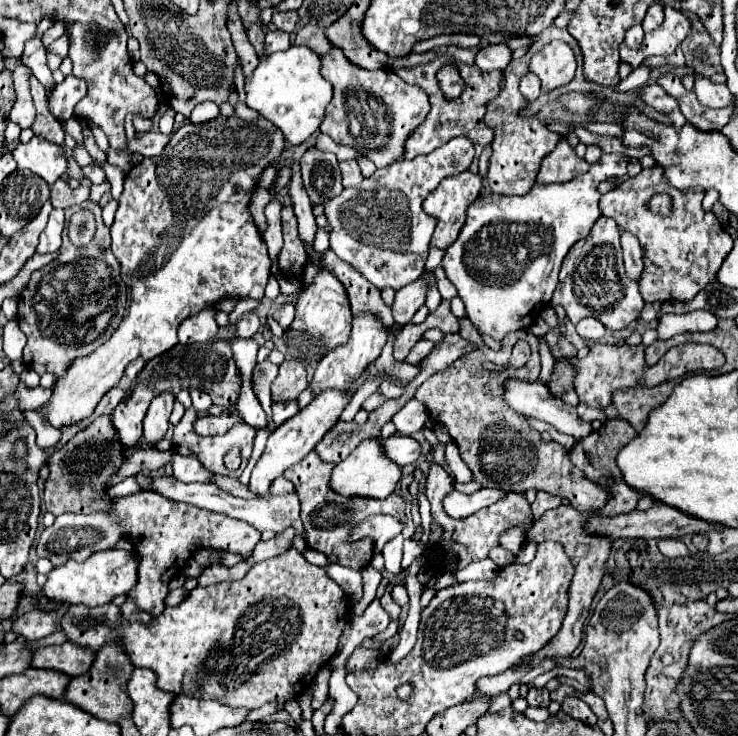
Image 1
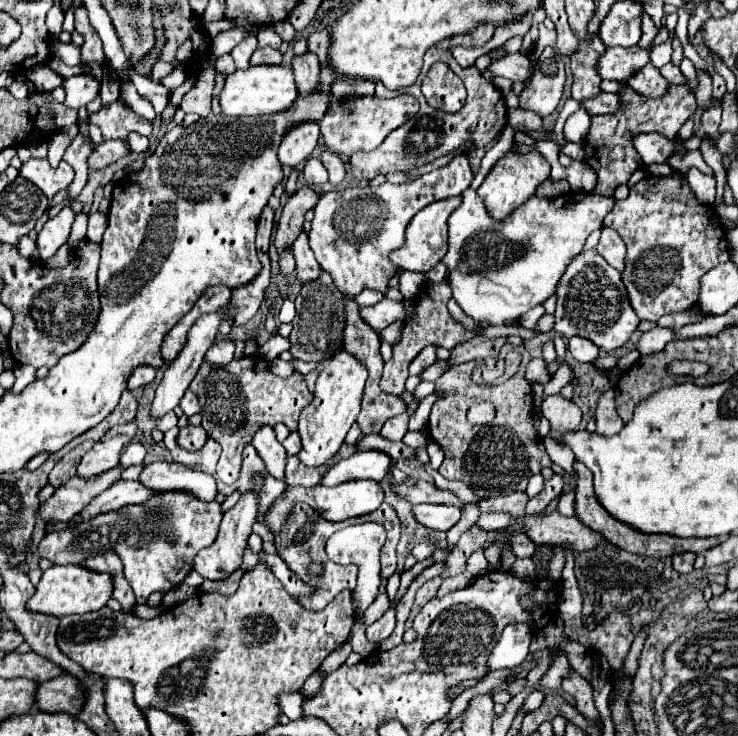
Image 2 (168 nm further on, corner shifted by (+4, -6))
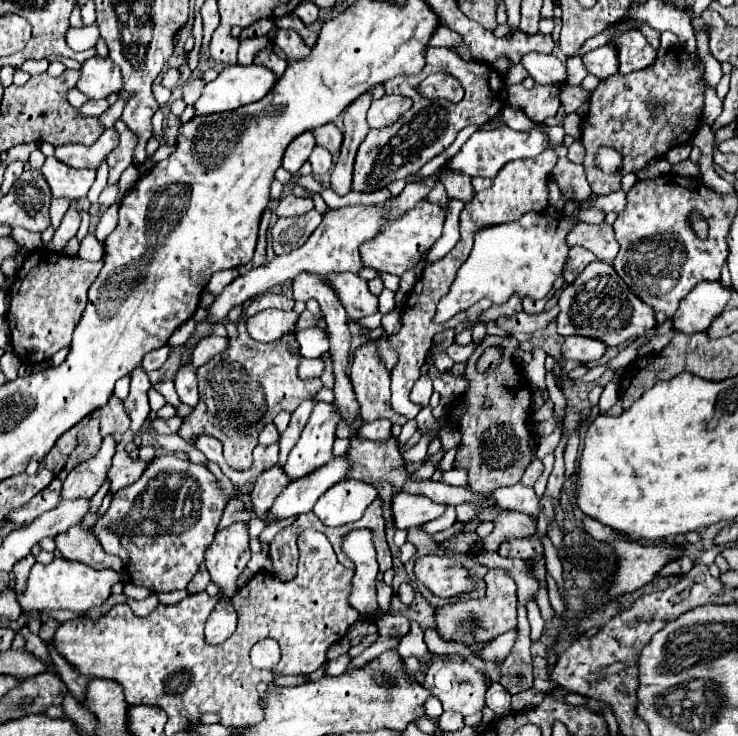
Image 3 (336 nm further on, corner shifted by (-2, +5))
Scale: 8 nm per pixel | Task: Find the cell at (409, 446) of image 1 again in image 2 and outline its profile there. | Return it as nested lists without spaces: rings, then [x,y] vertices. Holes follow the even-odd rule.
[[[357,451],[349,459],[343,459],[333,465],[321,479],[321,485],[335,485],[351,479],[381,481],[389,473],[391,463],[393,459],[383,451]]]

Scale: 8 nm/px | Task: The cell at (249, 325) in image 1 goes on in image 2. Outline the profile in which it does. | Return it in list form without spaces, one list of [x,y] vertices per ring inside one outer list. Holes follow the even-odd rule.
[[[221,339],[209,347],[205,359],[213,365],[225,365],[233,359],[233,353],[235,353],[235,343],[231,339]]]

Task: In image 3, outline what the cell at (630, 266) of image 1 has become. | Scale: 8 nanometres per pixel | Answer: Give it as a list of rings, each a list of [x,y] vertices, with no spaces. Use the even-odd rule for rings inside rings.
[[[577,222],[567,234],[567,246],[569,248],[581,246],[593,252],[595,256],[599,256],[599,260],[609,264],[619,252],[619,244],[615,244],[615,238],[613,238],[613,226],[609,226],[607,222],[601,222],[601,224]]]

